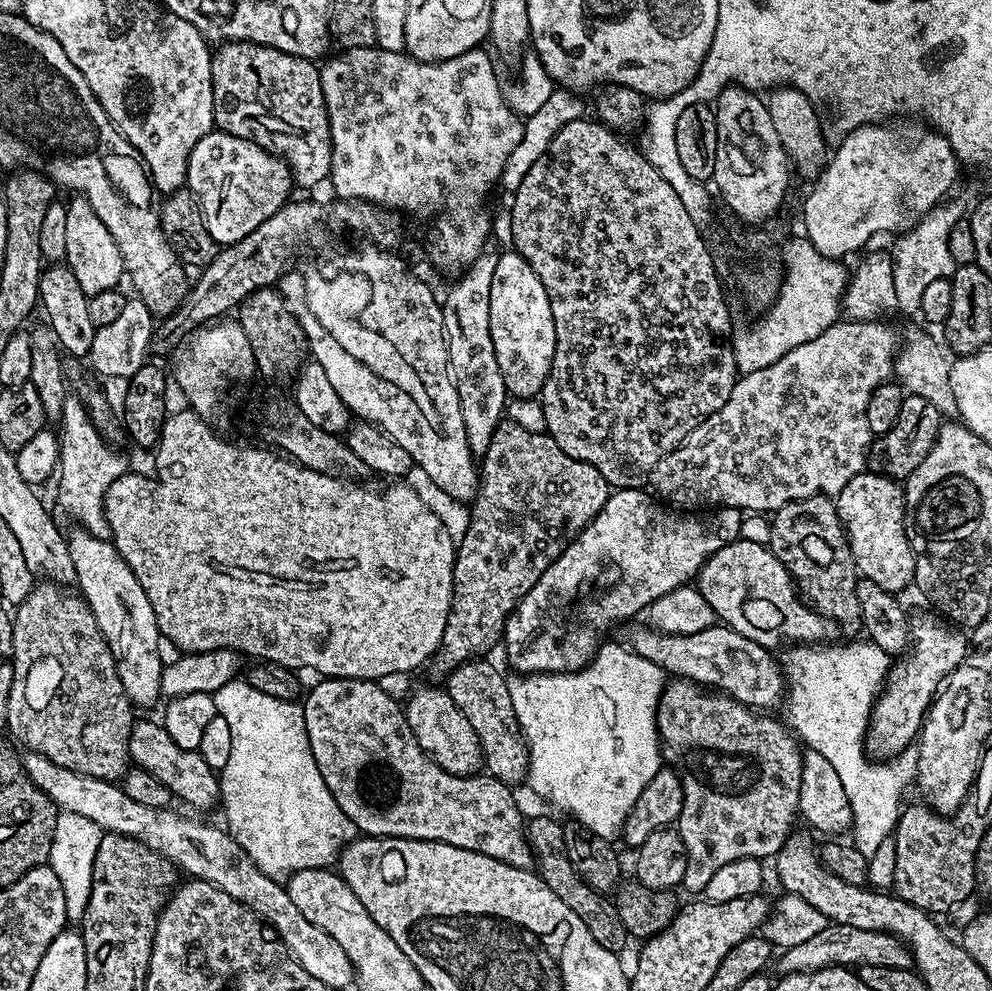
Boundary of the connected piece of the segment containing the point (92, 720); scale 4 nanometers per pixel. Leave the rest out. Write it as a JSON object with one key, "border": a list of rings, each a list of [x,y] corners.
{"border":[[[40,582],[32,589],[32,593],[22,601],[15,609],[11,617],[12,622],[12,685],[8,695],[8,718],[6,727],[25,744],[28,752],[37,752],[50,762],[62,766],[66,770],[81,772],[87,776],[93,776],[99,780],[119,781],[130,767],[130,757],[128,754],[128,740],[132,736],[132,725],[134,723],[134,705],[129,700],[126,690],[122,686],[122,678],[118,678],[118,670],[114,662],[114,654],[90,610],[90,606],[85,602],[84,597],[72,590],[65,590],[55,582]]]}

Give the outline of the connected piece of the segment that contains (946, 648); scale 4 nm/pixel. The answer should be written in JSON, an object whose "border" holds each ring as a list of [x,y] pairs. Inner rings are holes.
{"border":[[[920,612],[911,617],[909,652],[901,655],[889,667],[886,683],[872,705],[866,748],[873,757],[898,756],[919,737],[920,729],[924,726],[924,717],[932,707],[938,689],[945,683],[946,678],[951,676],[953,670],[963,664],[964,657],[969,655],[970,640],[965,629],[939,614],[928,612]]]}

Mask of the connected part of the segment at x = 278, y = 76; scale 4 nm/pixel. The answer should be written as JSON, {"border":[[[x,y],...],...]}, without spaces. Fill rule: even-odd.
{"border":[[[234,40],[224,42],[219,45],[220,49],[215,49],[212,58],[212,118],[215,127],[222,132],[229,132],[238,138],[246,138],[254,142],[258,147],[264,148],[267,152],[272,152],[281,160],[285,160],[292,169],[292,178],[297,185],[304,188],[312,188],[315,184],[320,184],[329,179],[332,171],[332,131],[328,121],[328,107],[322,94],[322,82],[320,81],[320,68],[313,61],[304,60],[294,54],[286,54],[282,50],[274,50],[265,44],[252,44],[249,40]]]}

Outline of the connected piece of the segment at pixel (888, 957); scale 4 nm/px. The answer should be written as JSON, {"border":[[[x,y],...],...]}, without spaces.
{"border":[[[829,922],[819,934],[814,934],[802,946],[783,949],[775,961],[777,973],[816,972],[819,968],[835,968],[837,966],[890,966],[891,968],[912,968],[914,961],[907,944],[899,936],[878,930],[858,930],[858,926],[846,926]]]}

